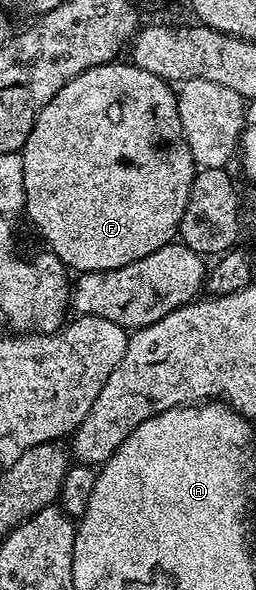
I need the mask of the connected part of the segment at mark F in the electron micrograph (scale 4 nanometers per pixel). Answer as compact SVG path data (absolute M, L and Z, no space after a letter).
M131 62L120 63L94 66L78 74L78 78L66 82L66 86L62 86L62 90L58 90L58 94L54 94L54 98L50 98L50 102L38 114L34 122L34 130L30 130L30 138L26 138L22 149L26 190L24 212L32 219L33 226L40 231L41 238L48 243L45 244L47 251L54 253L64 263L65 268L76 274L121 268L130 262L138 262L138 258L146 258L146 254L154 254L154 250L162 246L173 243L177 239L182 214L186 210L192 180L198 171L187 148L186 138L182 134L173 85L162 78L151 76L146 70L137 68Z

